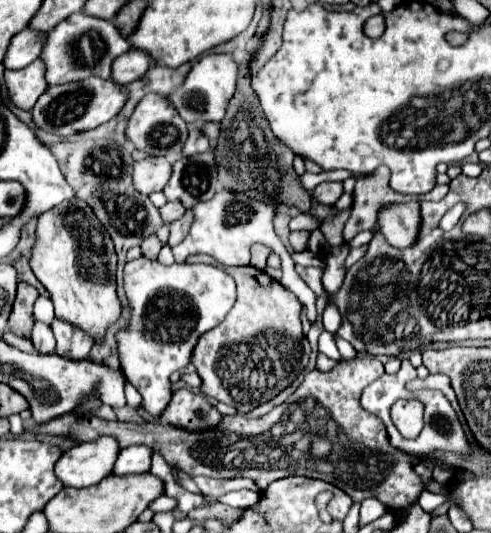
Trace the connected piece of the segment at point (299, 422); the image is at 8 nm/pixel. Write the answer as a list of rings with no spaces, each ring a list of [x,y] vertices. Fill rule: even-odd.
[[[354,358],[338,362],[330,372],[312,370],[304,376],[304,382],[294,394],[260,418],[224,416],[222,424],[206,436],[186,436],[178,428],[162,424],[126,424],[106,422],[96,416],[64,414],[52,424],[30,428],[34,434],[72,436],[78,442],[92,442],[100,436],[112,436],[120,448],[134,444],[148,446],[152,452],[160,452],[162,458],[192,478],[250,478],[262,492],[274,480],[288,476],[306,476],[330,482],[344,490],[356,504],[366,498],[376,498],[392,510],[404,510],[418,500],[426,490],[422,478],[414,472],[418,456],[406,456],[390,446],[382,420],[370,416],[360,408],[362,390],[384,374],[384,364],[376,358]]]

